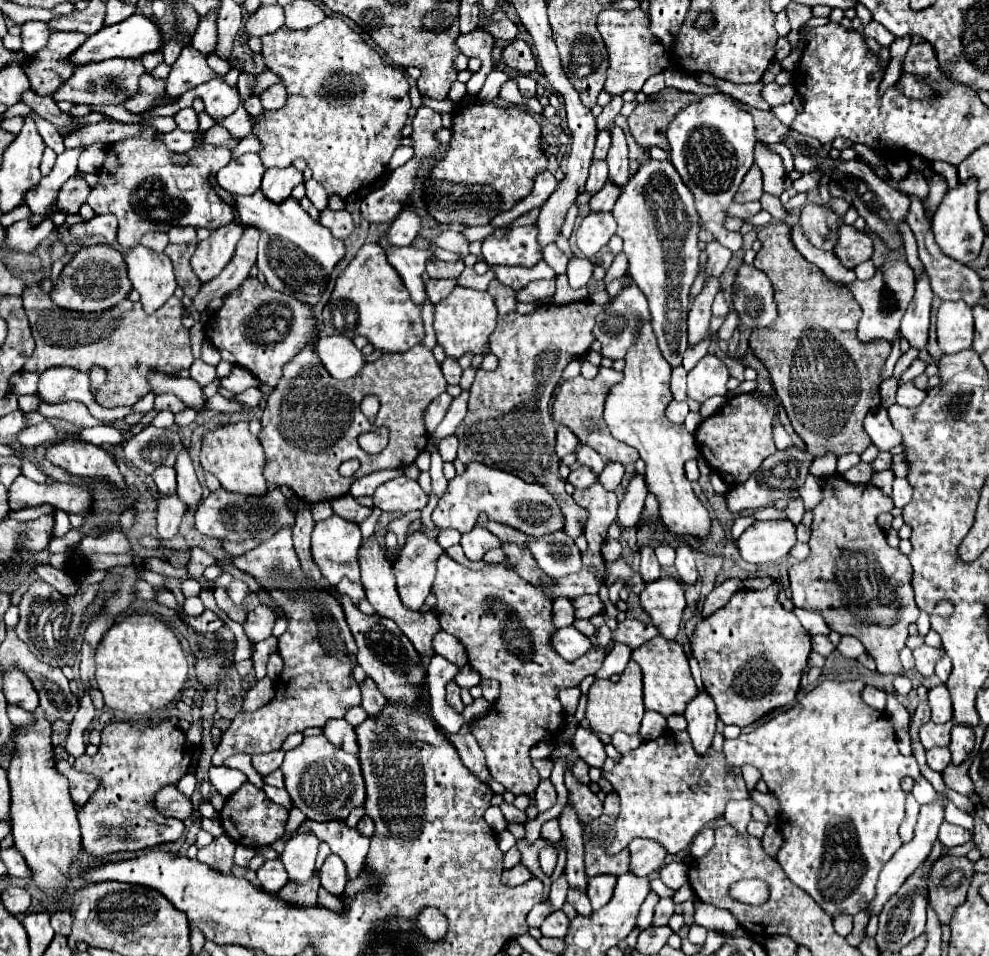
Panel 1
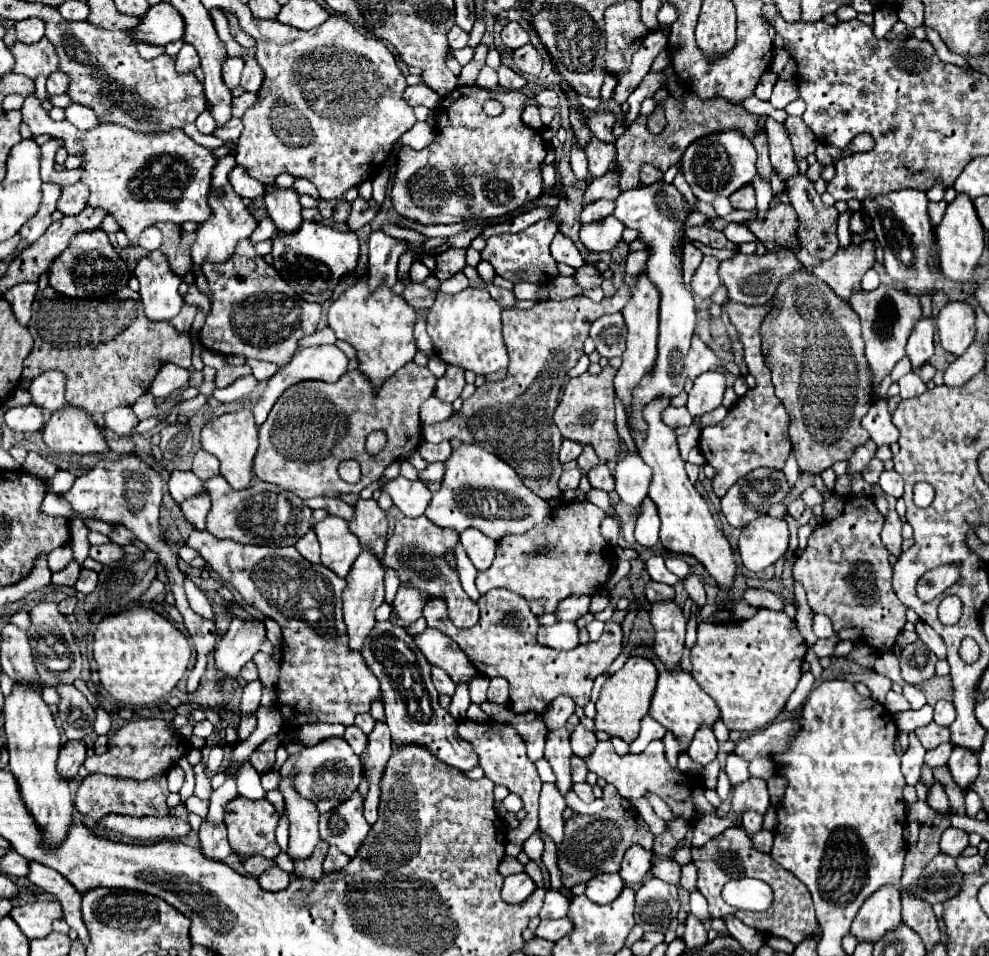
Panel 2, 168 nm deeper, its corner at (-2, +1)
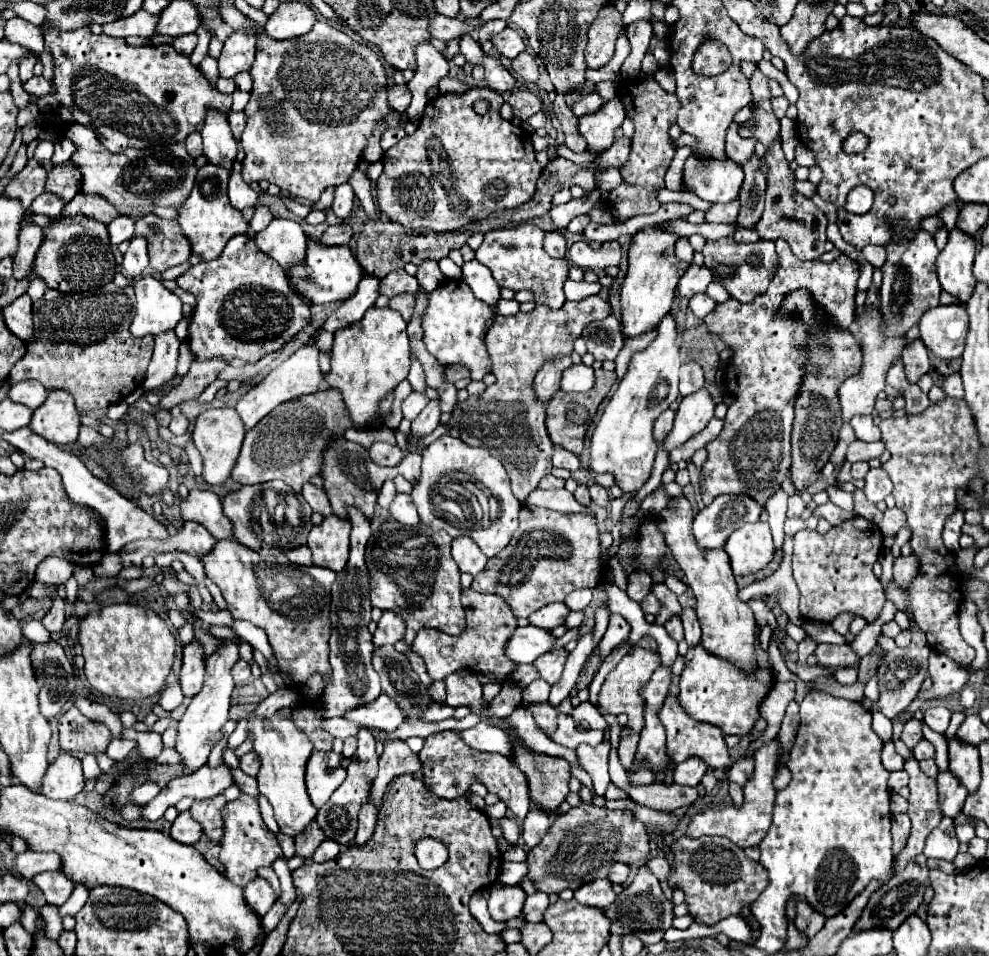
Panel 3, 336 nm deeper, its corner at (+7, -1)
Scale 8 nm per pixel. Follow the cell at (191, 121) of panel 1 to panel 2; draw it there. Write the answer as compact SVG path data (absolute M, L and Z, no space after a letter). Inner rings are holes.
M205 110L205 112L201 114L201 118L195 120L195 126L197 126L197 130L199 130L201 134L213 134L213 130L215 130L215 120L213 120L213 116Z

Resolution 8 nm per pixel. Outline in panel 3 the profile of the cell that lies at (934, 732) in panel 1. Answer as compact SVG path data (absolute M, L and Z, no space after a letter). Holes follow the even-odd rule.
M912 718L912 720L904 726L900 740L902 740L910 750L912 750L912 748L922 740L922 738L924 738L924 736L922 736L922 722L916 720L916 718Z

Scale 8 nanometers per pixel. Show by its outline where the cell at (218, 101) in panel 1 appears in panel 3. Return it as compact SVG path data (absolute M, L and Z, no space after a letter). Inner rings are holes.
M236 30L222 48L222 54L218 58L218 70L222 78L232 78L238 72L250 70L252 66L252 58L254 58L254 42L252 42L252 34L248 34L246 30Z

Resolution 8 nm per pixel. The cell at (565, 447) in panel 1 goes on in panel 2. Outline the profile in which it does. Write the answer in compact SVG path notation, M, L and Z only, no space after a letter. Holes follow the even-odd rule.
M563 440L561 444L561 452L559 452L559 460L561 464L567 464L571 460L577 460L577 456L583 452L583 446L577 444L577 442L571 442L571 440Z

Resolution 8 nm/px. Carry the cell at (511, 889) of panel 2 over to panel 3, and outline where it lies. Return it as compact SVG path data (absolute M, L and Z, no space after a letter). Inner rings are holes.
M494 884L490 888L490 898L488 898L488 912L496 922L506 922L516 916L520 916L522 906L526 900L526 892L514 884Z

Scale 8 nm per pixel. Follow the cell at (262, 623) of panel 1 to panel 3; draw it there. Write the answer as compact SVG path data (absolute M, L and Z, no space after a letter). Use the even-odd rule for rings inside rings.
M222 640L222 644L216 648L214 654L206 658L206 674L204 674L204 686L202 690L190 700L180 726L178 726L178 740L176 740L176 752L182 756L182 764L188 768L200 768L206 764L208 754L212 746L222 738L218 732L228 720L228 708L230 708L230 694L234 688L232 680L232 666L238 662L240 654L240 642L238 640Z

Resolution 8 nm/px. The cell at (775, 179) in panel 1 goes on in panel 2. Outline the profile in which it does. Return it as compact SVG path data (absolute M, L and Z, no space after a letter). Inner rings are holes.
M773 118L767 120L765 124L767 136L769 136L769 154L771 154L771 164L777 170L777 174L787 180L789 176L795 176L799 172L795 160L793 160L793 148L789 134L785 132L785 126L781 122L775 122Z

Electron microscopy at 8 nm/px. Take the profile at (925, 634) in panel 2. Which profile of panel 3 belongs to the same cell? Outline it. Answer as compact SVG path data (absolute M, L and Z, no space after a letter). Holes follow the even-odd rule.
M932 650L932 652L930 652L930 658L928 658L928 674L932 676L934 684L932 684L930 690L922 692L922 694L908 706L907 710L911 718L913 718L914 713L920 709L922 702L926 702L926 700L930 700L930 698L946 696L946 694L952 694L952 692L960 690L960 688L968 682L972 670L970 670L970 666L958 666L958 664L956 664L954 660L950 660L948 656Z

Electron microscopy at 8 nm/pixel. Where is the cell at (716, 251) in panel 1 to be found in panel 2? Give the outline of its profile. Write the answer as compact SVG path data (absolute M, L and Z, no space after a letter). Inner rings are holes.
M703 256L701 266L697 268L697 272L691 278L691 290L695 296L711 298L711 294L721 284L717 270L719 270L719 260L715 256Z

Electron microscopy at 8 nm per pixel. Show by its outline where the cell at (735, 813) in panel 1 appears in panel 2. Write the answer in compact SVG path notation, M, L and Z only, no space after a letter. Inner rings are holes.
M751 776L749 780L735 786L733 792L733 812L741 816L747 808L757 810L759 814L765 814L769 808L769 794L767 794L767 782L763 778Z

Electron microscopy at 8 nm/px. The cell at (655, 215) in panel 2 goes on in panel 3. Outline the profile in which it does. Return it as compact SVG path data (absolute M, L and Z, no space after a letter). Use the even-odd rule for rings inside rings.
M666 314L658 324L656 338L650 342L650 346L632 356L626 376L610 398L592 434L590 468L596 472L610 472L622 494L636 494L650 478L656 456L652 422L678 398L678 368L678 324L672 314Z

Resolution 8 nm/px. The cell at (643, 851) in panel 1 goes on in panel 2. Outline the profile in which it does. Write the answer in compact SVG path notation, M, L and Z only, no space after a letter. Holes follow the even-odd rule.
M635 844L635 846L631 846L625 852L619 876L627 884L637 884L637 882L641 882L645 878L645 874L651 868L651 864L653 864L653 852L647 852L645 848L641 848L641 846Z

